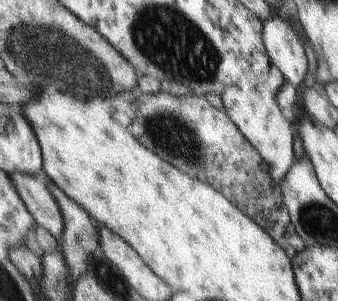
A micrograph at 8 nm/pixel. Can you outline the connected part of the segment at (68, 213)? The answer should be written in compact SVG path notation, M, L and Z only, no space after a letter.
M48 179L47 186L61 211L63 235L58 246L61 247L71 280L75 283L76 279L84 274L88 257L99 248L97 225L81 207Z

